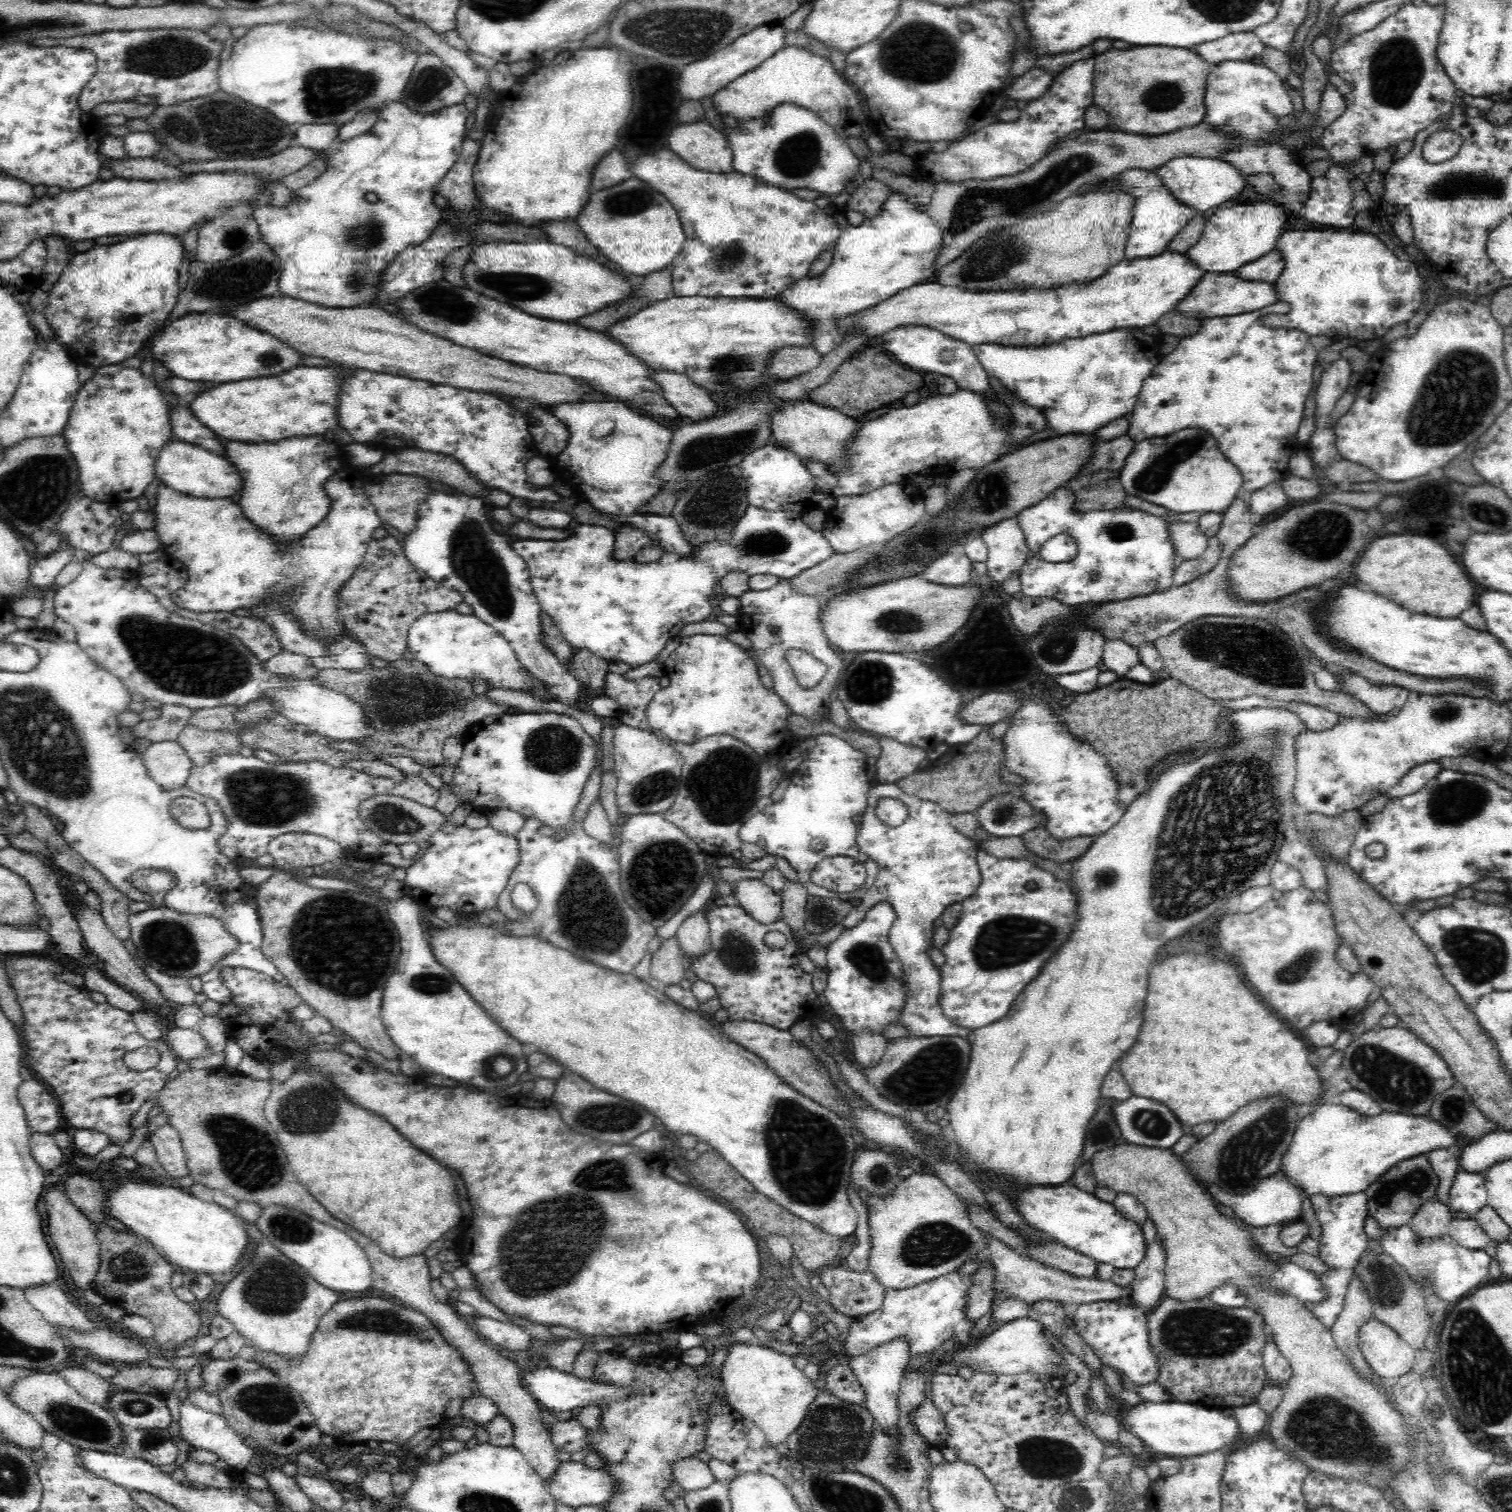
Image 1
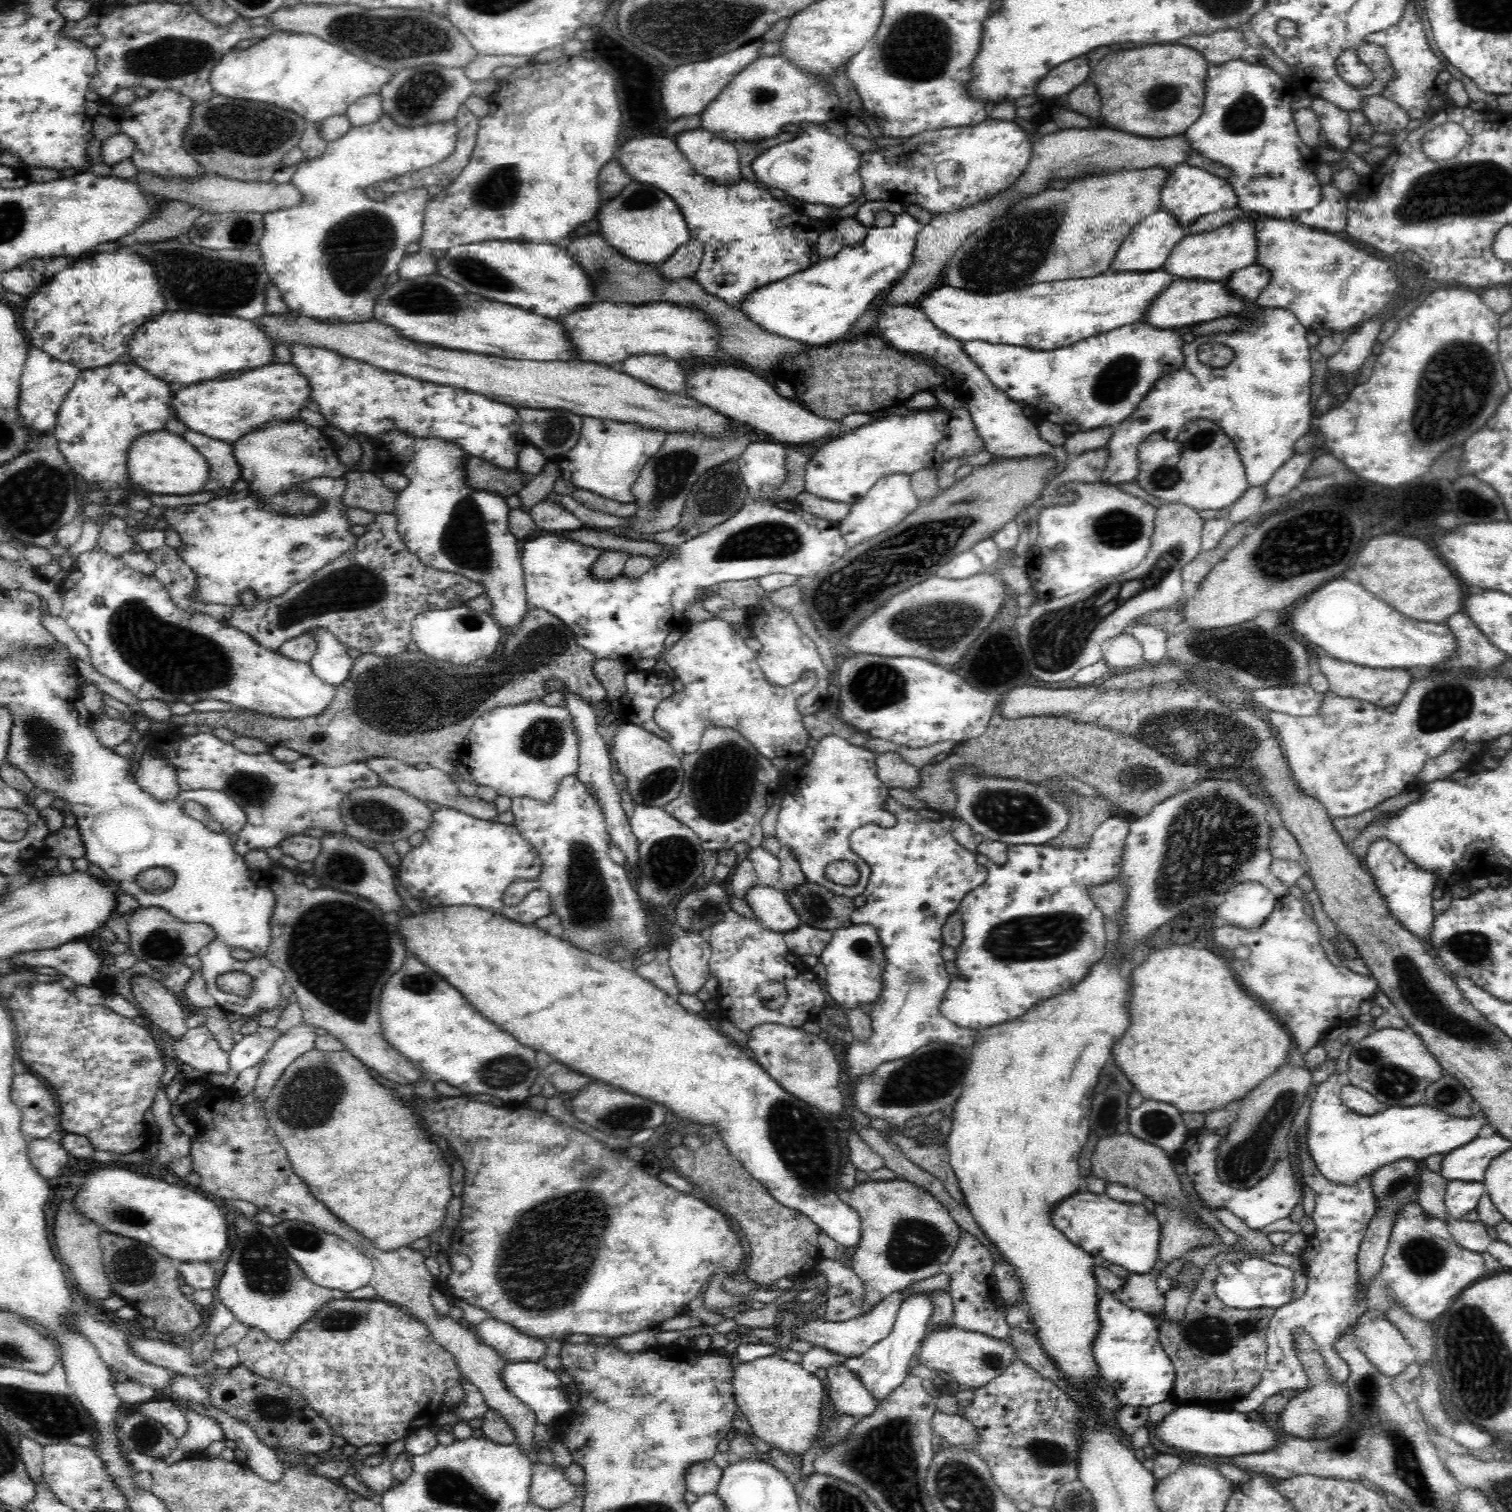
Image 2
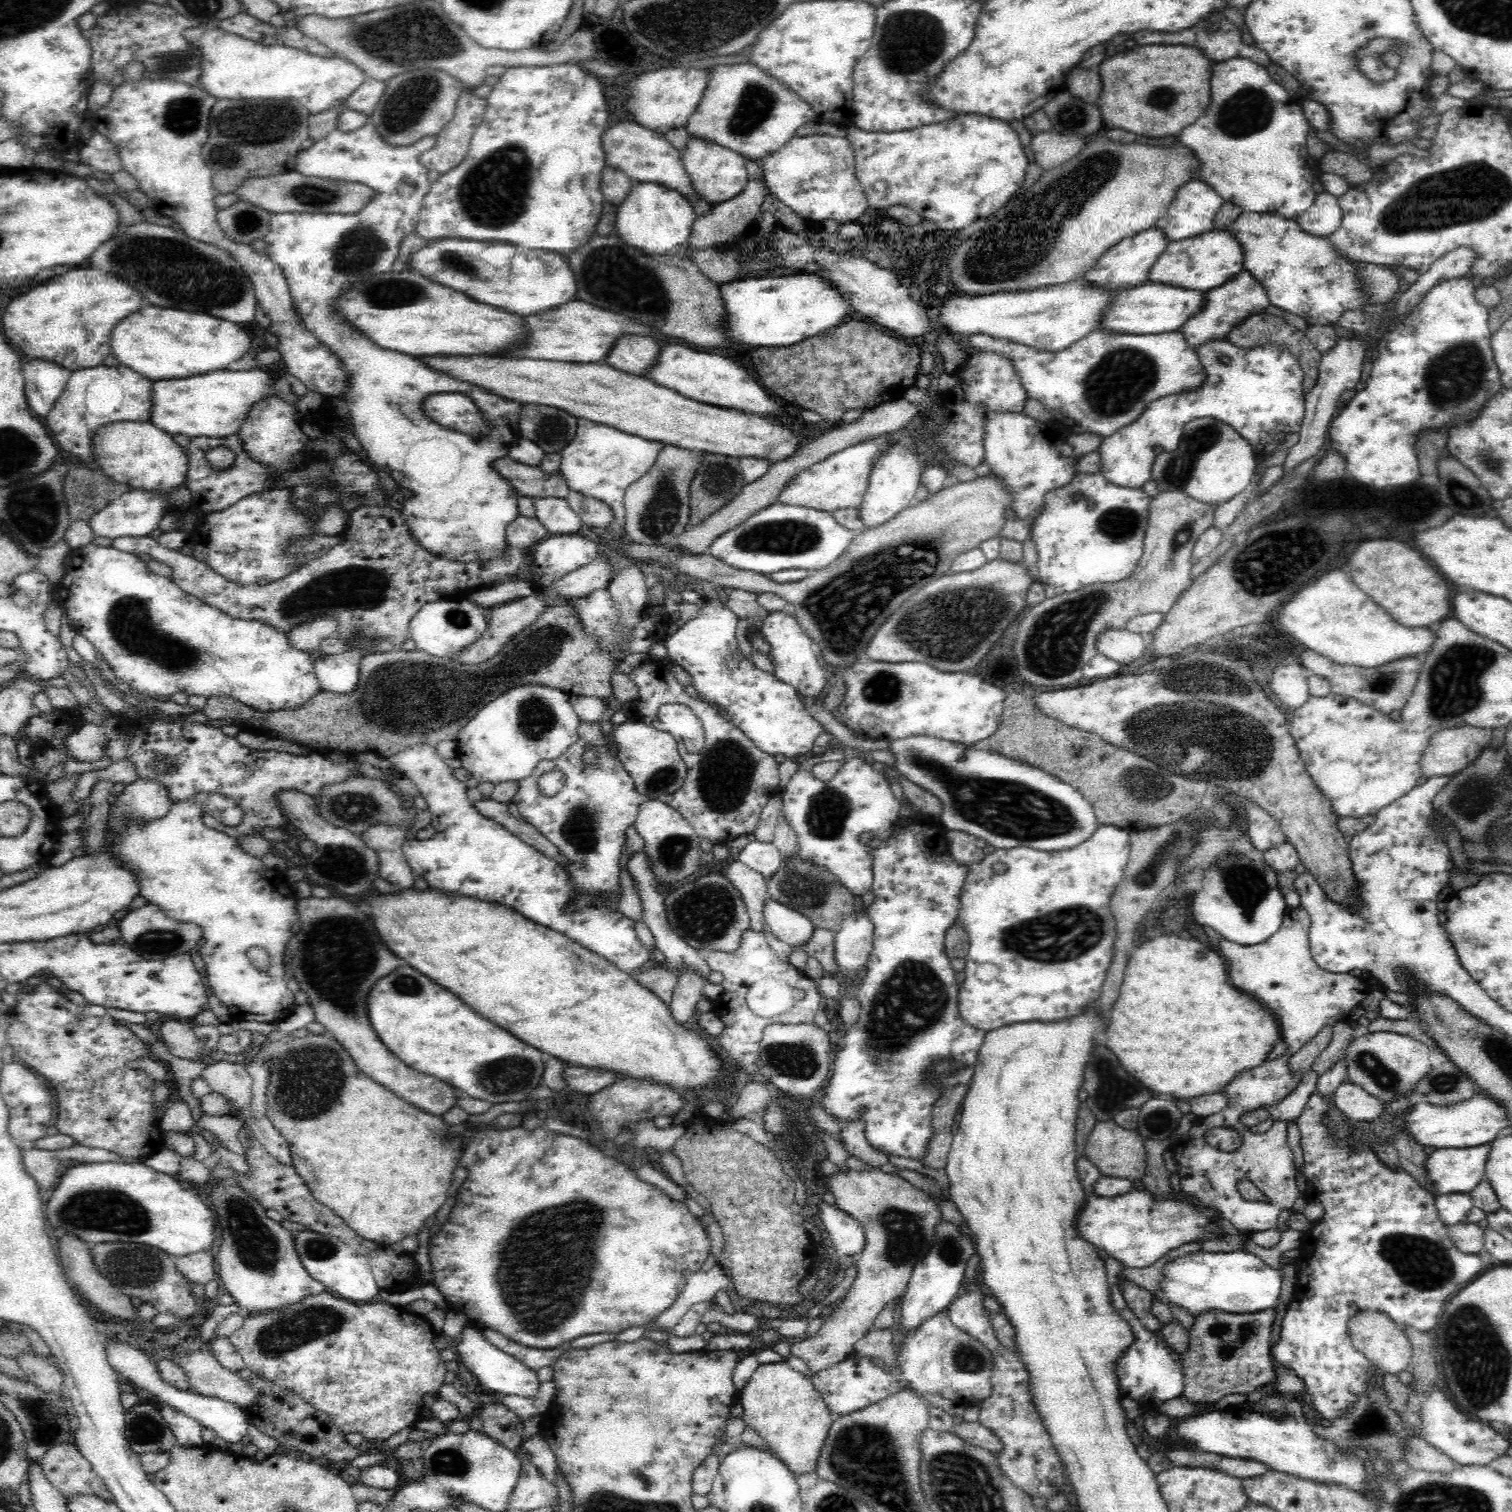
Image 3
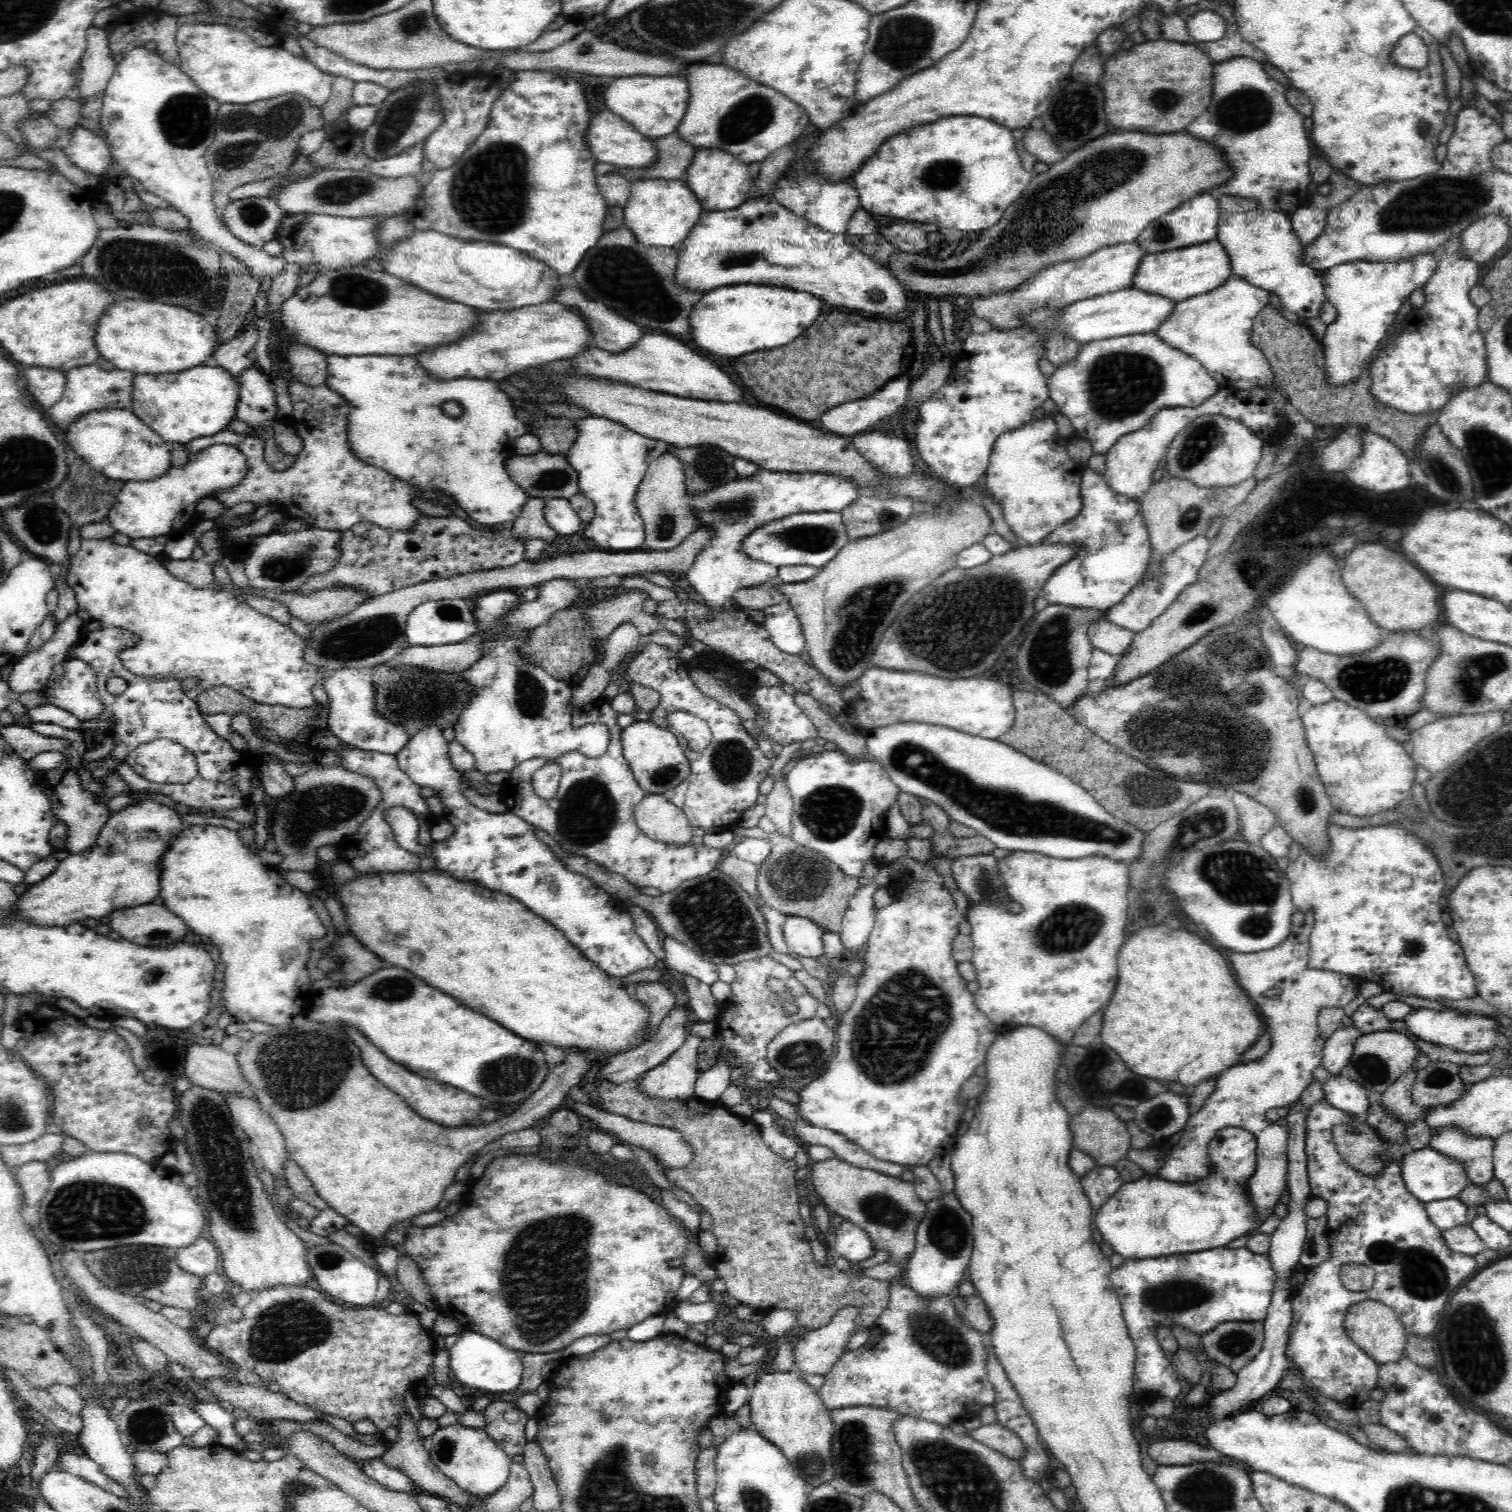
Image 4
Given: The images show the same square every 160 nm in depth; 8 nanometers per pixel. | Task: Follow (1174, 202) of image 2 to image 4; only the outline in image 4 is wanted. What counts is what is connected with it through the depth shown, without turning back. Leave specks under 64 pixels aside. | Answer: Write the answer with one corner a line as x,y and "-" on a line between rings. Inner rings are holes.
1212,191
1199,193
1184,200
1184,203
1171,210
1167,215
1162,215
1152,222
1140,233
1140,236
1137,236
1135,242
1139,244
1141,250
1148,254
1208,242
1217,236
1217,218
1220,213
1217,195

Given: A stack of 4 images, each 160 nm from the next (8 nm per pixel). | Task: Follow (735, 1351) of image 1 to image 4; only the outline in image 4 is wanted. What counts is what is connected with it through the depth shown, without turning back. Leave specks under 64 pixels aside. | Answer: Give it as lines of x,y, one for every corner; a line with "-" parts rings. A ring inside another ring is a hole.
789,1369
786,1370
786,1372
766,1372
766,1374
760,1374
760,1376
756,1378
756,1384
752,1386
747,1404
750,1406
750,1419
752,1421
753,1428
755,1428
756,1432
760,1432
760,1435
762,1435
766,1440
770,1441
770,1443
775,1444
776,1447
778,1447
780,1451
784,1453
784,1456
786,1456
786,1458
791,1462
792,1468
795,1469
795,1471
799,1473
800,1477
802,1477
802,1479
804,1479
809,1485
808,1492
810,1492
809,1489
811,1489
811,1486
818,1486
820,1484
828,1483
830,1480
832,1480
832,1478
834,1478
834,1467
832,1467
830,1452
833,1430
830,1410
825,1406
822,1400
820,1400
816,1389
801,1378
801,1373
798,1373
793,1369

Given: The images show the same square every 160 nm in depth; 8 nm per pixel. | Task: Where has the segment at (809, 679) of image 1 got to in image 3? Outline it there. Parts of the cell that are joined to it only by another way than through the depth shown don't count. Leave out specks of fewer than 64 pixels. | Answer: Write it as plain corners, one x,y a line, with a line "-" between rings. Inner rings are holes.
709,601
696,618
662,641
667,650
666,662
682,667
691,677
696,699
720,708
764,752
773,757
784,754
790,759
810,754
814,740
824,731
823,726
808,713
794,686
758,669
742,653
735,635
738,620
720,602
-
662,704
657,714
657,726
669,732
676,740
684,742
687,752
696,754
705,741
702,723
686,704

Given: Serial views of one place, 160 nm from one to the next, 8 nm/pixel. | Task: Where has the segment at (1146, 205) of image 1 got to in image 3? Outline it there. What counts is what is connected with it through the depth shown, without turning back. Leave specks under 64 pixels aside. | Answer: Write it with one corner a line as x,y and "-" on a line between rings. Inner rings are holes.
1154,225
1148,230
1122,239
1118,244
1109,248
1097,260
1094,268
1084,272
1084,280
1093,284
1093,286
1103,288
1103,290
1134,288
1136,285
1146,283
1148,282
1146,278
1149,275
1149,270
1169,244
1170,242
1165,238
1165,234

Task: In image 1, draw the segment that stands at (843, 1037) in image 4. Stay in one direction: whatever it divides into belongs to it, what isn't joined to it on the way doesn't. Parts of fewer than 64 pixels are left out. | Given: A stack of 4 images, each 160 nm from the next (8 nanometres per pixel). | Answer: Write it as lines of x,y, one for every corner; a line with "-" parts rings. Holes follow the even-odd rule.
878,783
868,790
867,806
864,810
864,822
858,827
857,846
869,856
879,867
875,883
865,892
860,900
860,905
853,907
842,925
846,929
856,926
874,907
874,904
888,902
895,912
896,918
889,928
889,943
896,953
901,968
903,968
904,983
908,984
908,992
905,996
905,1004
900,1016
900,1024
908,1028
908,1036
962,1036
966,1038
970,1032
967,1029
956,1026
944,1016
939,1003
940,973
939,968
934,966
928,958
928,948
933,946
932,928
934,920
942,914
942,910
954,902
961,902
972,896
975,889
981,883
980,871
976,864
977,852
980,849
977,841
966,838
957,828
950,823
951,815
938,806
935,802
920,800
904,792
896,783
-
883,796
900,798
909,810
908,817
900,826
888,826
879,820
875,814
876,803

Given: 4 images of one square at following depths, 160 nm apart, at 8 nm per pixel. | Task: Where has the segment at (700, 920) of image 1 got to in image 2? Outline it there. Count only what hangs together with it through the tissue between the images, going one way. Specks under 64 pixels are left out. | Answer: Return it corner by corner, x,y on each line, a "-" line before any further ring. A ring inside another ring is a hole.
697,930
679,931
667,949
679,992
695,995
710,977
711,944

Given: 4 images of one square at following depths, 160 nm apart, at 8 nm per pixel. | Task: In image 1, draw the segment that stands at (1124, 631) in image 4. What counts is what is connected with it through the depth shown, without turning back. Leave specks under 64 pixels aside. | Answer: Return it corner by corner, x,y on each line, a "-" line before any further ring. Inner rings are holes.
1106,640
1104,643
1100,667
1116,673
1118,679
1126,679
1126,675
1138,662
1138,652
1126,641

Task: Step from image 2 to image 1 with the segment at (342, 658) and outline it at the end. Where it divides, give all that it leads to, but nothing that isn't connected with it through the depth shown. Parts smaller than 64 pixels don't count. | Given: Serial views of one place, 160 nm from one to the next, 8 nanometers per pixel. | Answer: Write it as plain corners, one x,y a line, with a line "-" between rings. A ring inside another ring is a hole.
334,472
326,482
323,484
324,490
328,497
330,497
330,510
328,514
324,517
324,520
321,520
313,529
310,529
310,532
306,534
296,544
295,548
279,548
273,540
267,534
263,534
256,524
250,523
248,519
244,516
242,510
240,510
240,505
234,500
229,499
228,497
218,497
217,499
207,499
207,498
194,498
193,496
185,495
184,493
173,490
167,486
167,484
161,483
157,488
157,504
153,507
153,514
155,519
155,533
159,537
159,541
162,545
165,546
167,553
172,556
175,560
182,562
186,571
189,575
188,583
183,587
180,587
180,590
173,592
174,603
180,608
186,608
188,611
193,611
196,613
220,613
220,612
232,612
236,608
241,610
256,608
256,604
262,603
267,597
284,595
284,597
292,598
290,602
290,607
292,607
292,613
296,613
296,617
299,618
300,627
303,628
305,632
315,632
319,636
335,636
342,630
342,625
339,622
337,617
337,596
341,586
348,582
353,576
353,572
356,572
357,568
360,568
360,564
364,562
368,546
375,542
373,534
376,528
382,526
381,518
376,512
376,507
369,502
368,497
364,494
363,487
358,486
358,478
356,478
356,483
353,484
347,478
340,478
340,472

